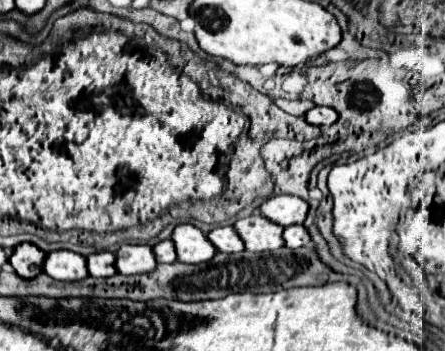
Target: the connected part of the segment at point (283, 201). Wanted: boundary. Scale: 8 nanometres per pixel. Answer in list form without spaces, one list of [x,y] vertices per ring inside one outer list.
[[[273,195],[261,205],[261,215],[281,227],[297,225],[305,221],[309,205],[301,197],[293,195]]]

